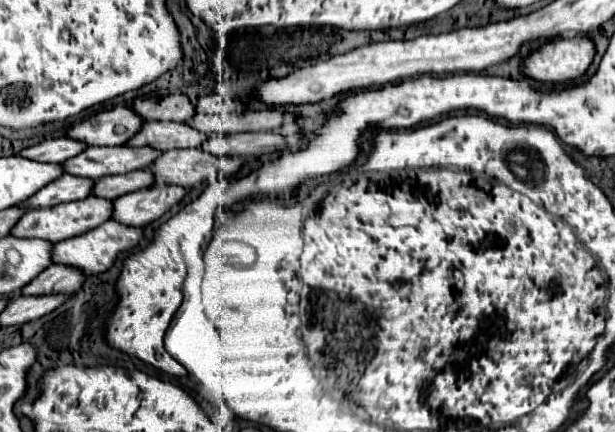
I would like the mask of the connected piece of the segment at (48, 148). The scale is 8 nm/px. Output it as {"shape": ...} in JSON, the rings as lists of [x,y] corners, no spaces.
{"shape":[[[59,137],[59,139],[43,141],[43,143],[35,145],[35,147],[23,149],[21,155],[29,157],[29,159],[35,159],[35,161],[41,161],[41,163],[63,163],[63,161],[83,153],[85,147],[87,145],[83,141],[79,141],[79,139]]]}

